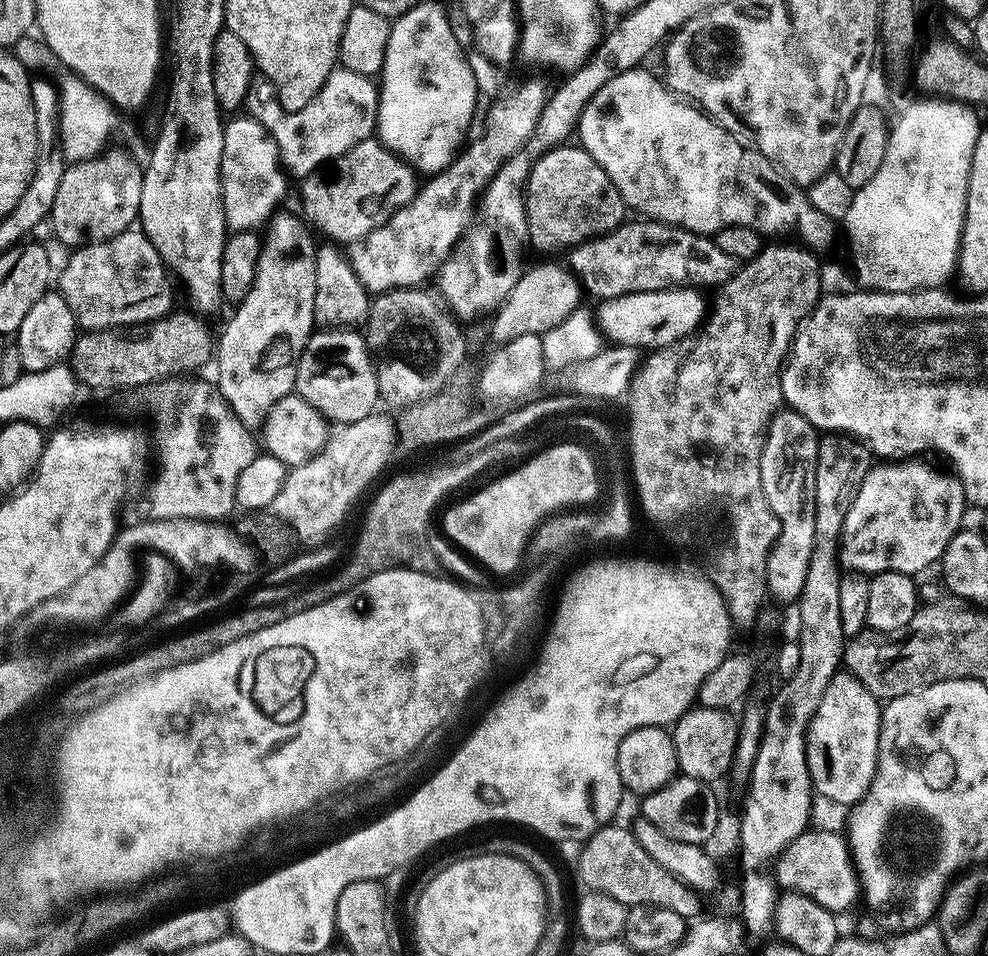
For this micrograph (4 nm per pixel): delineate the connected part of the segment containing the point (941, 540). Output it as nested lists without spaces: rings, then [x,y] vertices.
[[[905,458],[899,462],[880,462],[872,467],[866,474],[866,478],[862,482],[862,486],[846,518],[844,519],[844,526],[842,534],[840,535],[840,567],[852,574],[875,574],[878,572],[901,572],[907,576],[915,577],[916,572],[920,572],[923,568],[928,568],[937,563],[940,557],[944,555],[946,546],[954,539],[957,532],[961,531],[964,520],[964,508],[966,509],[966,501],[964,499],[964,487],[962,482],[951,472],[939,472],[936,468],[931,468],[928,464],[923,464],[923,459],[920,458]]]

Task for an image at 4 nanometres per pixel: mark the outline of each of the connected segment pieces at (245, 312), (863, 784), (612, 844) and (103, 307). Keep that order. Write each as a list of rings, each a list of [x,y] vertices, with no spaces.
[[[277,211],[263,229],[254,286],[250,286],[250,294],[246,294],[244,301],[235,305],[233,312],[236,313],[229,318],[224,333],[221,336],[219,333],[214,344],[214,365],[216,364],[214,387],[230,406],[238,422],[245,424],[249,430],[259,429],[263,425],[266,414],[270,406],[274,406],[274,402],[293,395],[296,386],[296,362],[306,342],[312,336],[316,324],[314,318],[316,248],[308,237],[309,229],[305,221],[299,215],[291,216],[284,211]]]
[[[847,670],[836,673],[826,686],[822,702],[808,727],[806,756],[817,797],[825,796],[832,804],[859,804],[874,782],[880,754],[881,701]]]
[[[602,827],[583,841],[581,848],[584,849],[580,852],[580,880],[585,884],[583,887],[610,894],[610,898],[618,898],[618,902],[626,906],[662,906],[686,918],[699,917],[701,893],[683,884],[674,874],[670,874],[670,870],[658,866],[658,862],[654,862],[654,858],[650,858],[650,854],[638,844],[631,827],[616,827]]]
[[[129,230],[109,240],[81,244],[71,255],[60,272],[58,291],[81,329],[146,324],[173,311],[170,272],[143,231]]]

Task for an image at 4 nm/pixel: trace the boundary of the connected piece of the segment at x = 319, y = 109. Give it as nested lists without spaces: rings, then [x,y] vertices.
[[[333,68],[322,90],[302,110],[287,112],[276,97],[276,87],[265,76],[253,75],[250,90],[244,99],[243,111],[258,121],[276,143],[280,163],[289,177],[303,178],[320,171],[358,142],[373,139],[380,93],[369,77],[354,74],[354,70]]]

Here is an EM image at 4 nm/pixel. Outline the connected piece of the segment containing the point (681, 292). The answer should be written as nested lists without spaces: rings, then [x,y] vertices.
[[[667,288],[626,294],[603,301],[600,309],[595,309],[594,317],[605,341],[639,350],[655,350],[677,344],[704,323],[710,308],[704,296],[703,291],[694,288]]]

